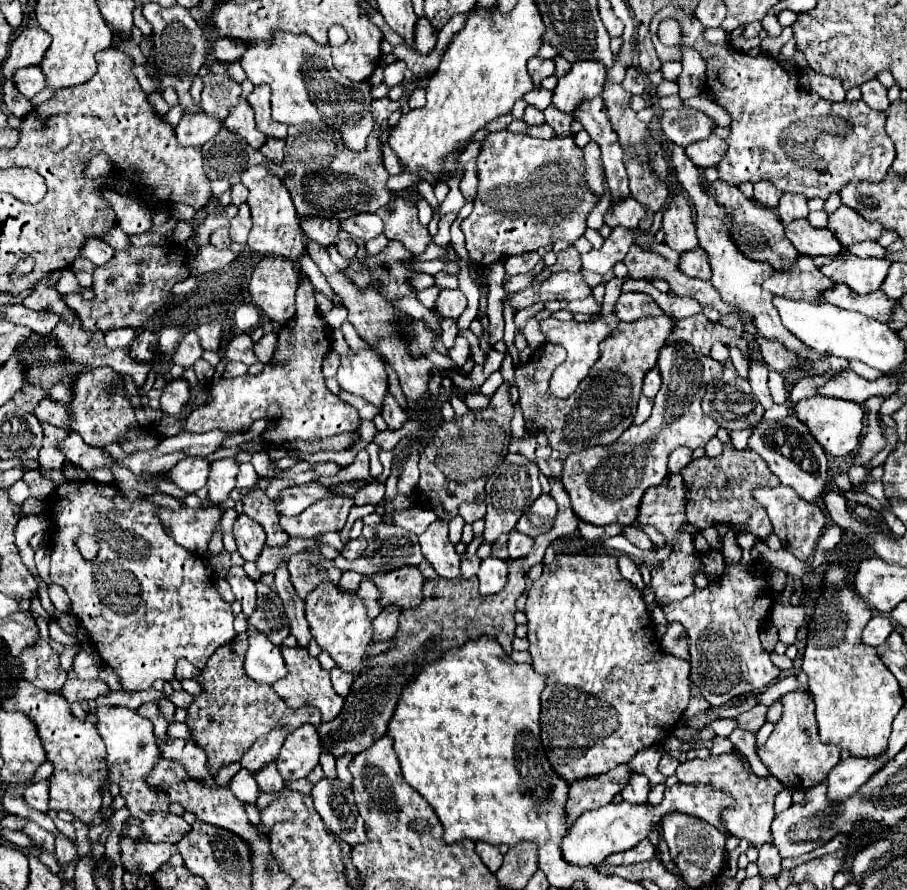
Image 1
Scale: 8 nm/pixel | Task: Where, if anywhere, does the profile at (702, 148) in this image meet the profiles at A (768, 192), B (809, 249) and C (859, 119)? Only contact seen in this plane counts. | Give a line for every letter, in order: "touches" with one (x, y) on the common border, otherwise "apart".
A: apart
B: apart
C: touches (723, 154)

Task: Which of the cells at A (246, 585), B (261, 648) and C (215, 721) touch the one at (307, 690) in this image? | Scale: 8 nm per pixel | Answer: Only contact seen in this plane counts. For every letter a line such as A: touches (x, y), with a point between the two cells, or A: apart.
A: apart
B: touches (285, 667)
C: touches (296, 708)

